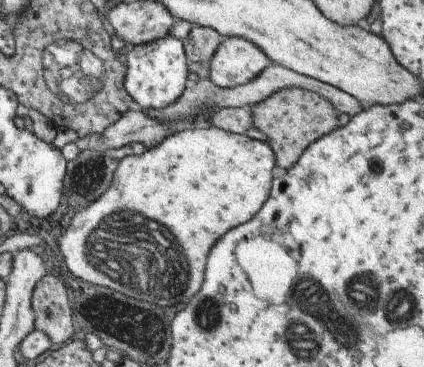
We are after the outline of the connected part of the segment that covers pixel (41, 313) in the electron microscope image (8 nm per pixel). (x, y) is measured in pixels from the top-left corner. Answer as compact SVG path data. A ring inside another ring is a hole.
M44 276L34 287L32 310L36 314L36 328L48 334L52 343L62 345L72 338L75 323L66 286L58 276Z

